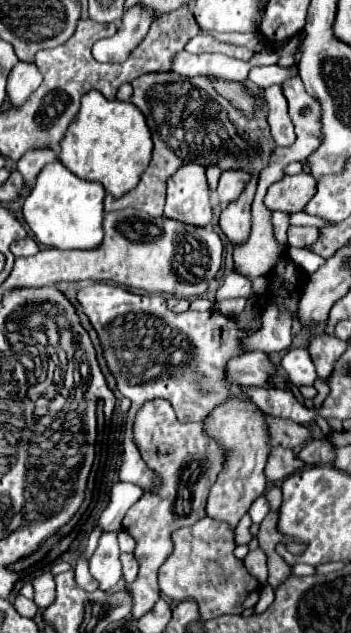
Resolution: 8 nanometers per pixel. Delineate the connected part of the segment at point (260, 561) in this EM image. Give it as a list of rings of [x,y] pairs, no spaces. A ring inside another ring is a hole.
[[[260,547],[249,551],[244,559],[244,565],[259,582],[264,584],[268,579],[267,556]]]

